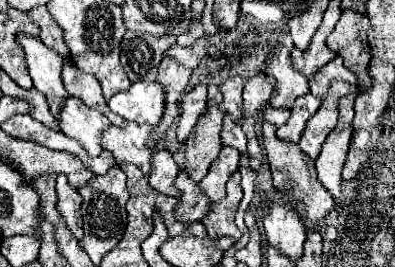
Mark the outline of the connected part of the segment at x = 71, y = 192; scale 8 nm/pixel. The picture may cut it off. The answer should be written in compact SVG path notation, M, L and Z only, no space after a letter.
M58 175L56 179L56 191L58 191L58 211L62 213L68 229L74 233L76 239L82 239L82 217L80 217L80 193L70 187L68 179L64 175Z

